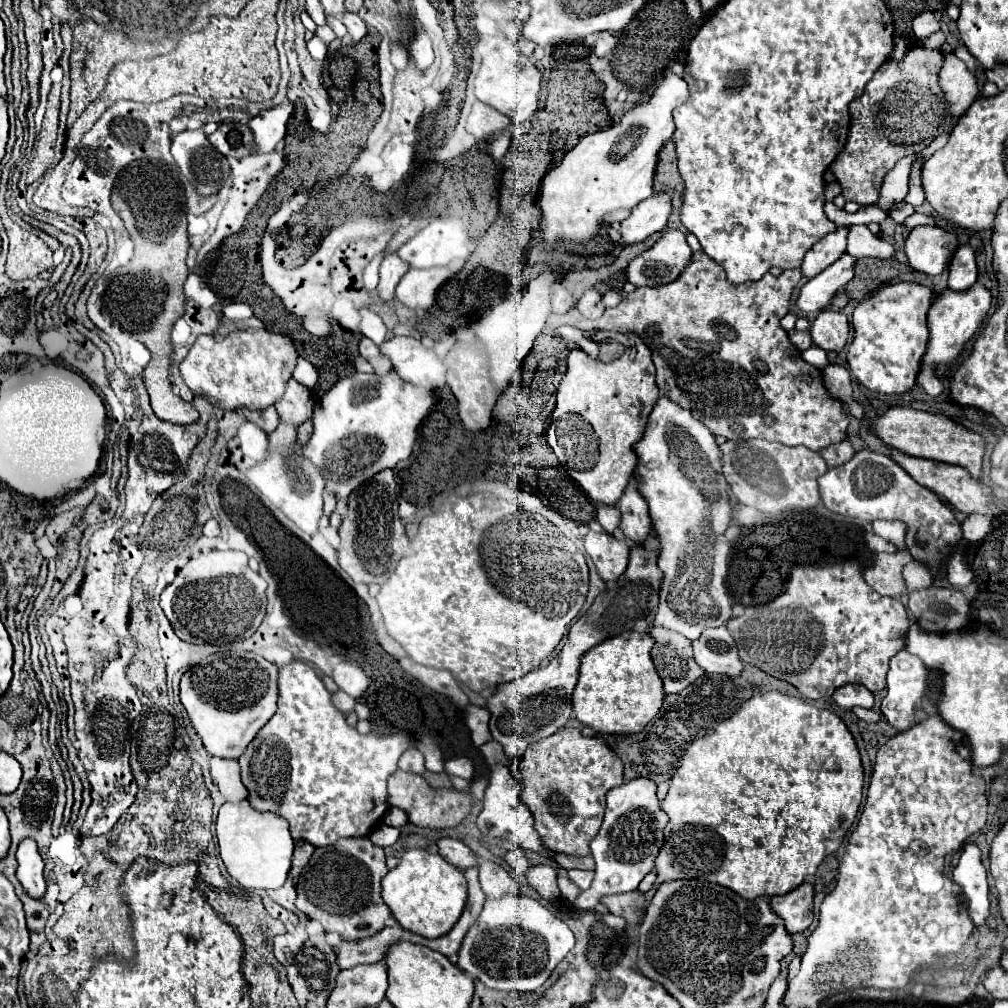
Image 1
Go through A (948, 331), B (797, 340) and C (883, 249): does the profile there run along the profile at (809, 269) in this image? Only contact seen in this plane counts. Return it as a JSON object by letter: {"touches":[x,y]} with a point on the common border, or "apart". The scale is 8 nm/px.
{"A":"apart","B":"apart","C":{"touches":[847,238]}}

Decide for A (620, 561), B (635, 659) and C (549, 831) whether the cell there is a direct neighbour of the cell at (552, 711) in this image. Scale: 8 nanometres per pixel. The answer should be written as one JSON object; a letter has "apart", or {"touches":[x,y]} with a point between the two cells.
{"A":{"touches":[624,570]},"B":{"touches":[580,664]},"C":{"touches":[543,738]}}

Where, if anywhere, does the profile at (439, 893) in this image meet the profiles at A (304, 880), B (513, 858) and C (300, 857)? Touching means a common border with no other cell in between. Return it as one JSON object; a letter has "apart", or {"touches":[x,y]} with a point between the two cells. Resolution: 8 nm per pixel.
{"A":{"touches":[385,903]},"B":"apart","C":"apart"}

